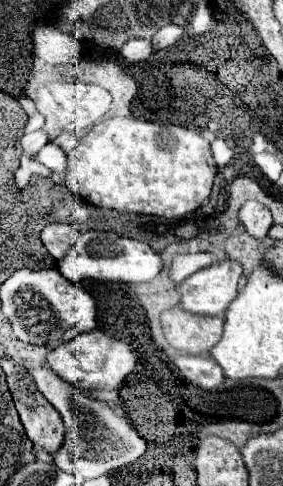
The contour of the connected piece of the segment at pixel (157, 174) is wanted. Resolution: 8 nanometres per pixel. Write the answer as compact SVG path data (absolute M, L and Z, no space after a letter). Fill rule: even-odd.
M135 118L99 122L69 154L67 186L85 202L119 212L181 219L211 194L217 164L209 140L199 132Z

